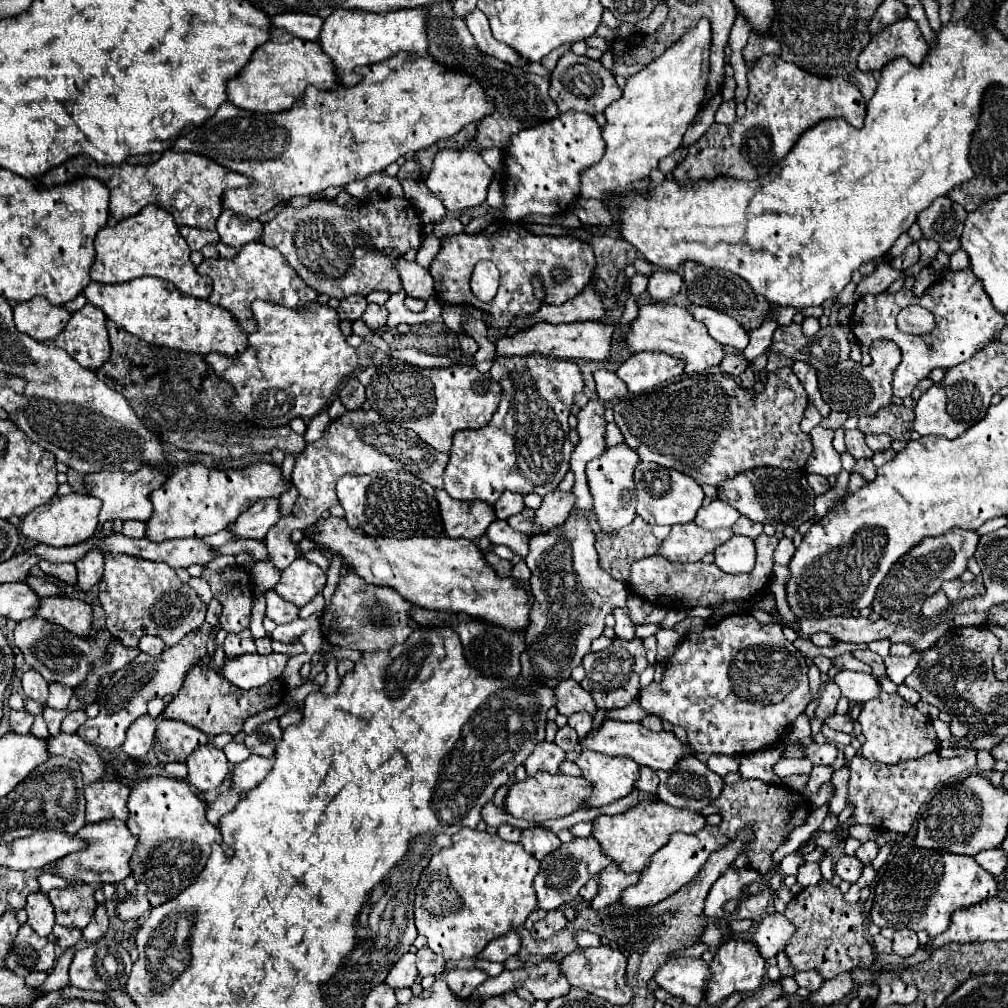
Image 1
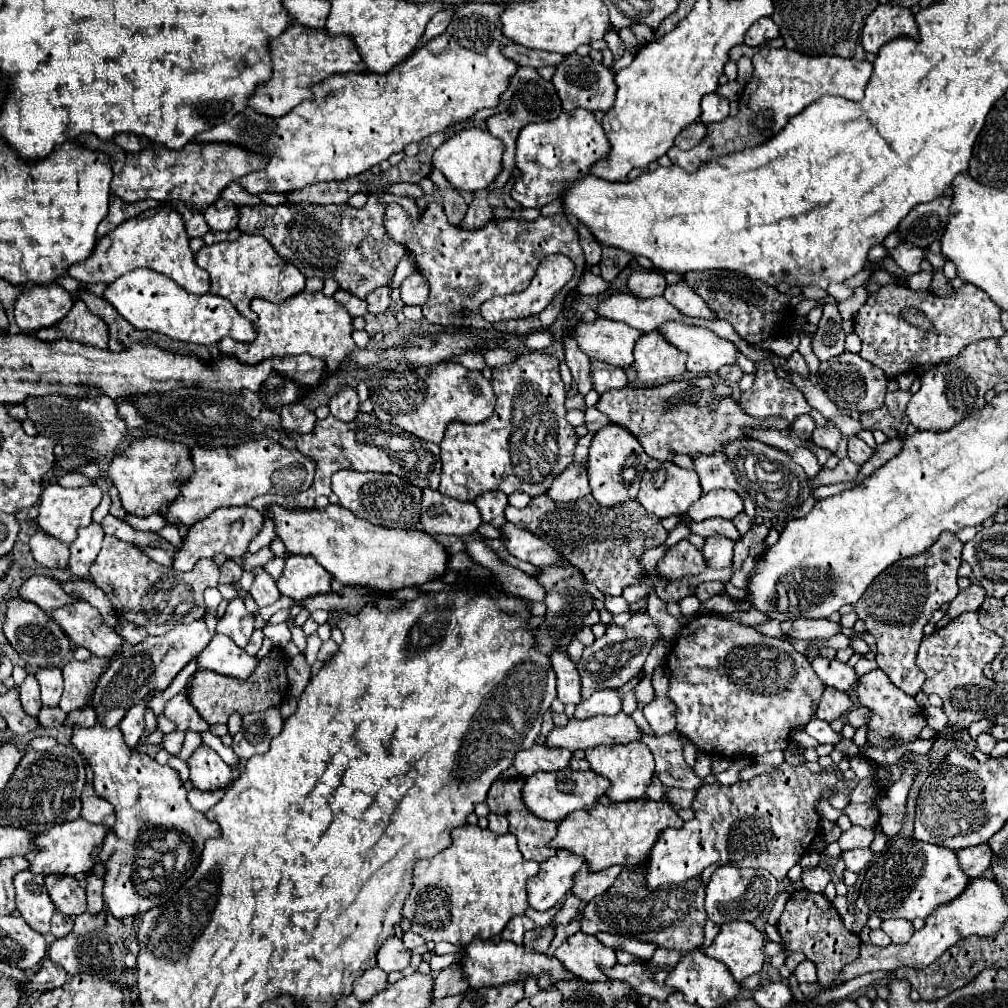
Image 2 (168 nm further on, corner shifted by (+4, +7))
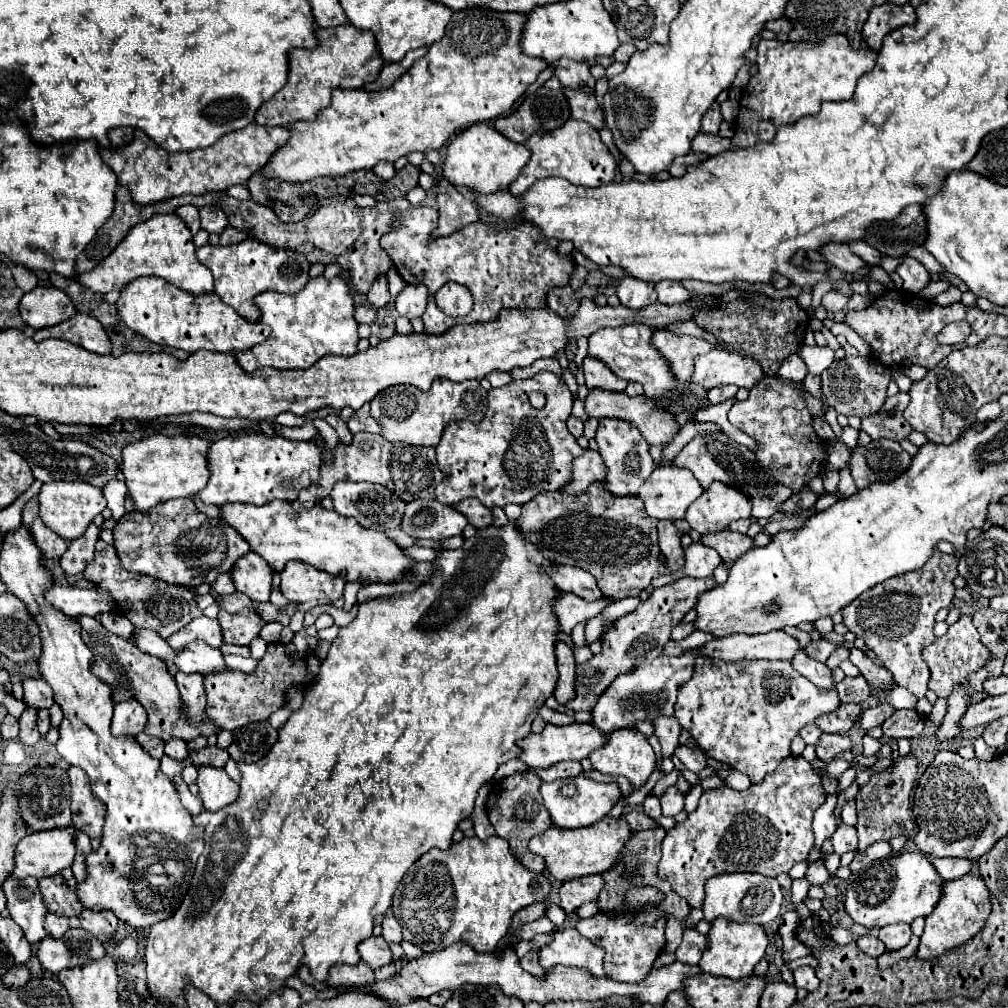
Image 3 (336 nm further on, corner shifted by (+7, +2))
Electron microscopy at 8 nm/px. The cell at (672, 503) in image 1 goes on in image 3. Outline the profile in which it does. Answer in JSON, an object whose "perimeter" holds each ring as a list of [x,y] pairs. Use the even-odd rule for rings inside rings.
{"perimeter":[[[676,465],[656,467],[638,497],[646,505],[646,513],[654,519],[684,519],[686,509],[702,495],[702,487],[688,469]]]}

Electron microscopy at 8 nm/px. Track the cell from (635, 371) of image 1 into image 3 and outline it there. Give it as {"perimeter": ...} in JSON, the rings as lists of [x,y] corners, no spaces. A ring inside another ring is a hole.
{"perimeter":[[[654,331],[652,335],[654,349],[666,359],[670,365],[670,371],[676,381],[684,383],[690,379],[694,371],[694,357],[708,353],[712,349],[710,343],[704,343],[704,339],[696,337],[684,337],[684,335],[672,335],[668,331]]]}

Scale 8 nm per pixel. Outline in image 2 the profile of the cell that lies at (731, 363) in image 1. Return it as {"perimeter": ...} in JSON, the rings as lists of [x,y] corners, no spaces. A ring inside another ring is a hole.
{"perimeter":[[[735,364],[735,366],[723,366],[721,370],[719,370],[719,376],[725,380],[725,382],[729,382],[729,384],[737,384],[741,378],[743,378],[743,370]]]}

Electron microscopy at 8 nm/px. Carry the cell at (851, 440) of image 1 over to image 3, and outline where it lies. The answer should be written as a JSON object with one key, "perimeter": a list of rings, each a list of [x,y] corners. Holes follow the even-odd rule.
{"perimeter":[[[880,439],[854,447],[848,465],[856,487],[862,489],[874,481],[890,481],[900,475],[910,465],[910,455],[900,447],[900,443]]]}

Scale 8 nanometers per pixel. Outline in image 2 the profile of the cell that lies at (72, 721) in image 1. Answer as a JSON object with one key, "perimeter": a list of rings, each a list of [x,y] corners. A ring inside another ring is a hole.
{"perimeter":[[[43,706],[41,708],[41,712],[39,712],[39,724],[43,726],[43,728],[51,728],[51,726],[61,726],[63,724],[63,720],[65,720],[65,712],[61,710],[61,708],[49,708],[49,706]]]}

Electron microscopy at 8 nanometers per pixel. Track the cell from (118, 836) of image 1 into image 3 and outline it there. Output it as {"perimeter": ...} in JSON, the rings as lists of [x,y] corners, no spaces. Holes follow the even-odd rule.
{"perimeter":[[[52,829],[44,833],[26,835],[16,847],[14,877],[50,877],[62,869],[72,867],[76,855],[76,829]]]}

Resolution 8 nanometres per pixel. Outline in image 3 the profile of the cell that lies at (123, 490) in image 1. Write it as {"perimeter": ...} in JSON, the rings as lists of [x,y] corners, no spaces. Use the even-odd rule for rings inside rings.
{"perimeter":[[[150,435],[136,443],[130,443],[122,451],[122,473],[124,483],[128,487],[128,495],[134,501],[134,511],[150,511],[158,503],[176,499],[176,497],[192,497],[208,483],[208,453],[210,443],[200,437],[166,437],[166,435]]]}

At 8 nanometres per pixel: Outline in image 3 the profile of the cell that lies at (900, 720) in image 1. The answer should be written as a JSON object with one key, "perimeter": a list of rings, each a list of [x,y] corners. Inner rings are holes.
{"perimeter":[[[902,709],[894,711],[882,725],[884,735],[892,739],[902,739],[902,737],[918,737],[922,735],[924,729],[924,719],[914,711],[914,709]]]}

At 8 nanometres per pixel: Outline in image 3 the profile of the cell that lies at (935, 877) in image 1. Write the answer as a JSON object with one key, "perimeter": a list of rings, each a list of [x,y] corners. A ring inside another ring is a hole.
{"perimeter":[[[900,851],[888,859],[872,863],[868,869],[860,871],[846,891],[846,913],[854,923],[866,925],[868,929],[880,929],[890,923],[912,923],[916,917],[926,917],[932,913],[942,897],[944,879],[930,863],[930,859],[920,851]]]}

